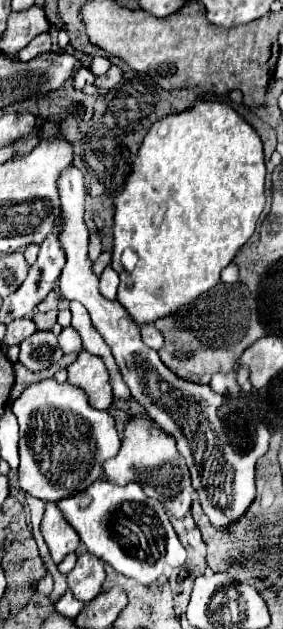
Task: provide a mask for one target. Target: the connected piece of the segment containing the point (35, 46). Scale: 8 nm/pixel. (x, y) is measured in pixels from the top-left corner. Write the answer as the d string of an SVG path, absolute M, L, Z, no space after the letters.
M44 33L44 35L35 37L22 51L18 51L16 59L20 59L20 61L30 61L30 59L34 59L36 55L40 55L40 53L44 53L44 51L50 51L50 49L52 49L50 35Z

